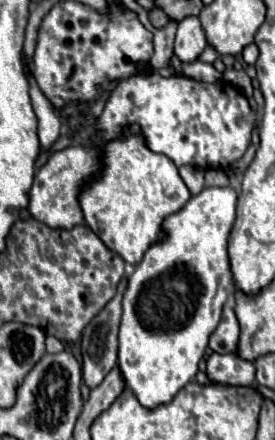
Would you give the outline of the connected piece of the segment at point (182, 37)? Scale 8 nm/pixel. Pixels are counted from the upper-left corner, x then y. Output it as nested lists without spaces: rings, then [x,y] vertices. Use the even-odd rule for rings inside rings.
[[[187,16],[177,26],[175,36],[175,56],[181,62],[193,62],[203,52],[207,40],[197,16]]]

